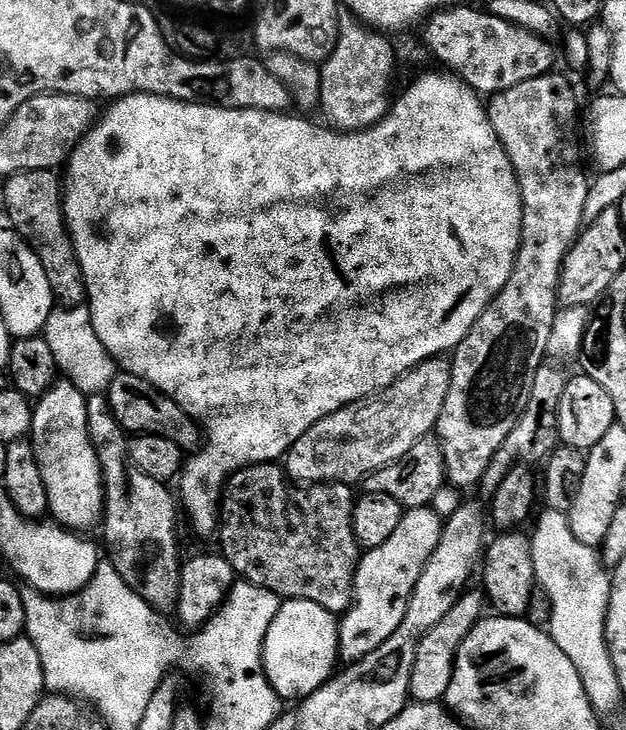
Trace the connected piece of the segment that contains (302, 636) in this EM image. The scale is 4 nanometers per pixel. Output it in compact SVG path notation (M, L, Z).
M285 599L281 603L264 639L264 673L281 701L295 701L317 691L318 684L315 684L315 680L323 681L332 672L331 668L338 664L339 638L338 616L335 616L326 605L319 604L316 600Z

